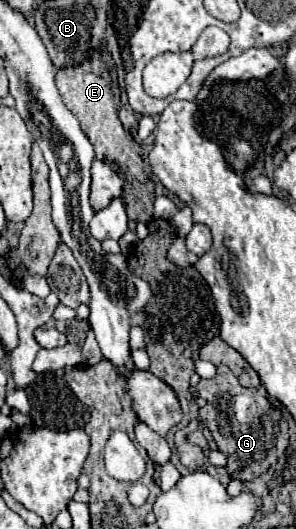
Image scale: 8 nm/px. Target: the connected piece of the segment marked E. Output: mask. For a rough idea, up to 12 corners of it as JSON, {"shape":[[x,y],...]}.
{"shape":[[107,49],[57,71],[63,103],[99,161],[149,181],[117,117],[119,87]]}

